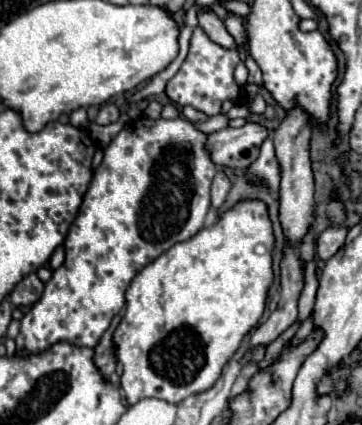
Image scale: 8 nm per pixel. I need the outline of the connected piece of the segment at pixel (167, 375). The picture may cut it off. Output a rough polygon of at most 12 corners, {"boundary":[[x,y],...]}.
{"boundary":[[239,202],[133,278],[113,334],[127,404],[217,382],[273,282]]}

